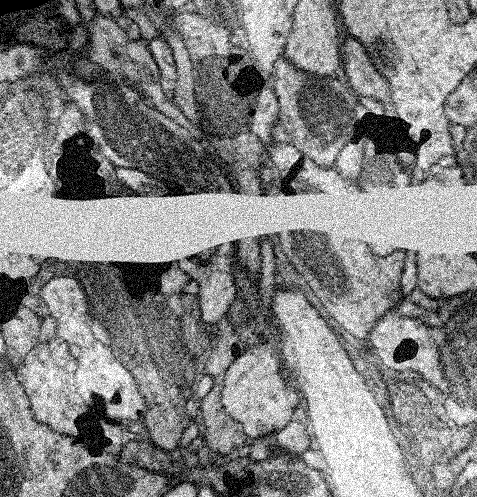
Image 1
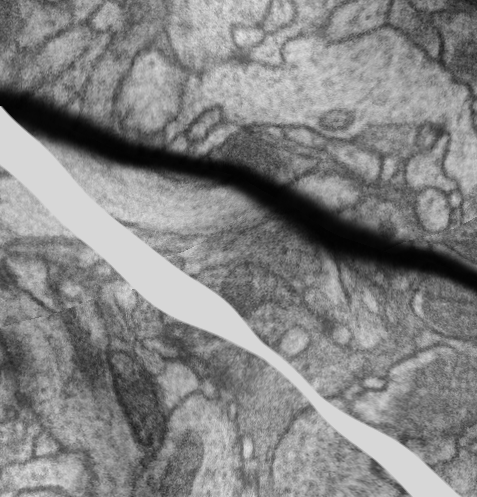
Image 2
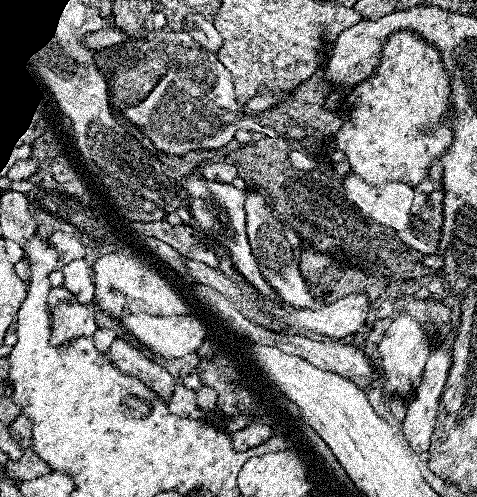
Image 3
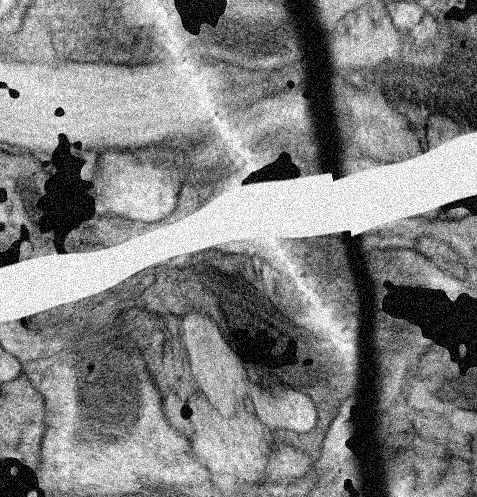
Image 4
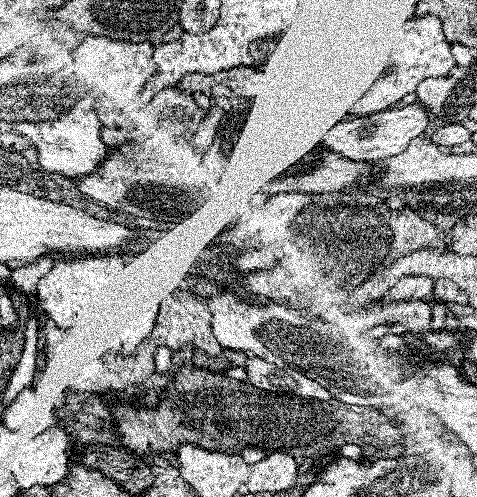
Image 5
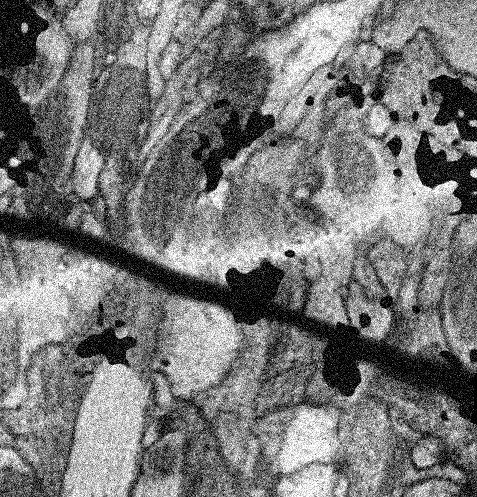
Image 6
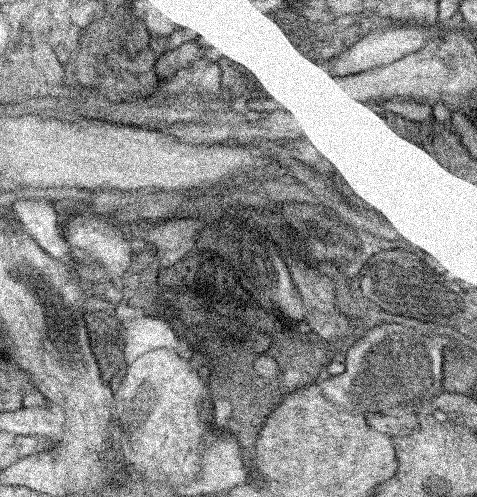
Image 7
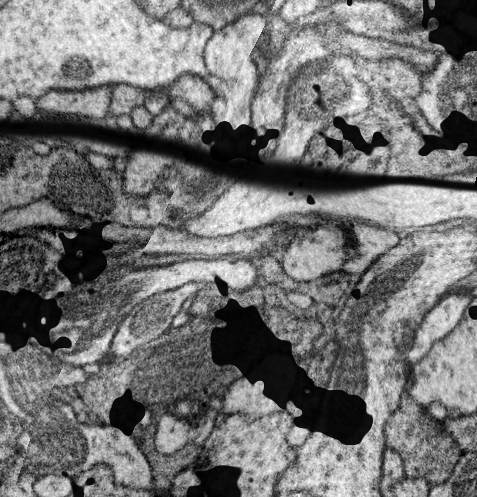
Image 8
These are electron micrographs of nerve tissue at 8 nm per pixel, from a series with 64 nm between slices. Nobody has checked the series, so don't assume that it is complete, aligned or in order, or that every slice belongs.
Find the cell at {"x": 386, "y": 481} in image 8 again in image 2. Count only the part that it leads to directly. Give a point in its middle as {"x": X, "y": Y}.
{"x": 44, "y": 445}

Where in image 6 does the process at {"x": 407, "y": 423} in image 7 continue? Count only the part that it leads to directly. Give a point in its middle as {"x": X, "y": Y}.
{"x": 378, "y": 119}

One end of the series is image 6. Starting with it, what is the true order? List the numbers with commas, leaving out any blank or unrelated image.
6, 5, 1, 4, 8, 3, 7, 2

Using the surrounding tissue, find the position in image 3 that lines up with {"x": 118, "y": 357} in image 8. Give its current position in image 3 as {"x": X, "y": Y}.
{"x": 256, "y": 194}

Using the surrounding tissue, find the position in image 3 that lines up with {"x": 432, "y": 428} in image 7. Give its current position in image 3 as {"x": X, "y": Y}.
{"x": 174, "y": 12}

